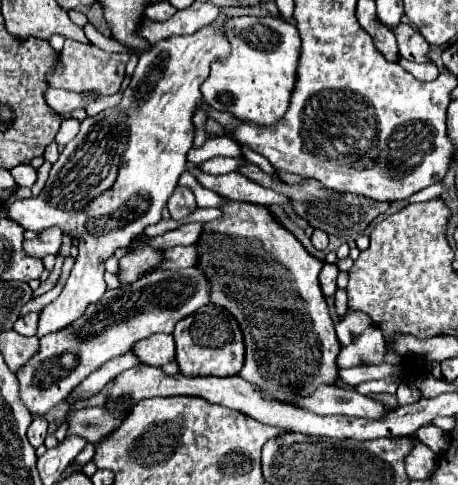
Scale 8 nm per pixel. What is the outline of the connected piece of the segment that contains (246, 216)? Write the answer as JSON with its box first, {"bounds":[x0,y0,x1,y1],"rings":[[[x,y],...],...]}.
{"bounds":[197,201,341,399],"rings":[[[229,201],[221,209],[223,217],[207,223],[201,241],[197,243],[197,267],[205,271],[209,281],[213,281],[211,303],[221,305],[241,323],[245,335],[245,365],[239,375],[249,383],[259,385],[275,399],[301,399],[307,397],[317,385],[331,385],[339,381],[335,359],[341,347],[327,301],[321,293],[321,287],[317,285],[321,261],[311,257],[303,245],[271,217],[265,207]]]}

